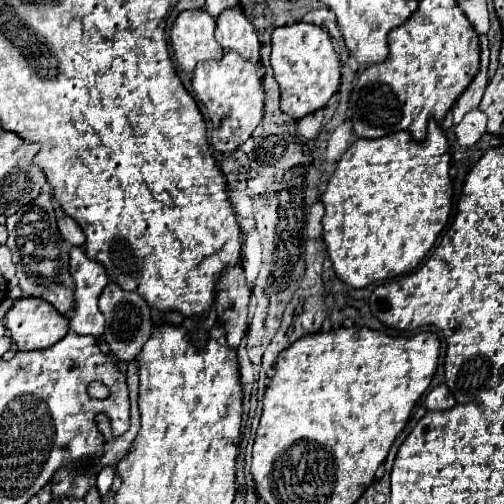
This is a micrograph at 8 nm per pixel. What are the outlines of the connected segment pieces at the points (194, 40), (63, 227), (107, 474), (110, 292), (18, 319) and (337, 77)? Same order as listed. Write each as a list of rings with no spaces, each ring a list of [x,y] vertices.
[[[185,10],[177,16],[177,20],[171,26],[171,46],[173,46],[173,54],[179,62],[179,66],[185,72],[193,72],[197,62],[201,62],[201,60],[223,58],[225,50],[217,44],[213,30],[215,30],[215,18],[207,10]]]
[[[61,208],[55,210],[55,216],[57,216],[57,226],[59,226],[61,236],[63,236],[67,242],[75,244],[75,246],[83,246],[83,244],[85,244],[85,234],[83,234],[83,230],[79,228],[79,224],[77,224],[73,218],[69,218]]]
[[[109,466],[109,468],[103,468],[97,476],[97,488],[101,492],[101,496],[107,494],[107,490],[111,488],[113,484],[113,478],[115,478],[115,466]]]
[[[109,282],[101,296],[99,296],[99,310],[105,316],[105,342],[109,344],[111,352],[123,362],[135,360],[135,356],[141,352],[143,344],[149,340],[153,332],[153,322],[151,322],[151,308],[147,302],[137,294],[137,292],[125,292],[121,290],[115,282]]]
[[[19,298],[3,318],[19,350],[43,350],[69,332],[69,320],[41,298]]]
[[[307,22],[273,30],[271,68],[281,88],[281,110],[295,120],[321,110],[341,84],[341,60],[337,58],[329,32]]]

